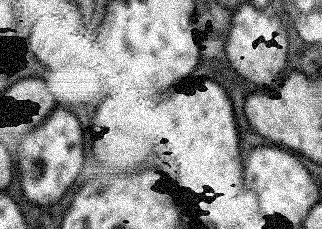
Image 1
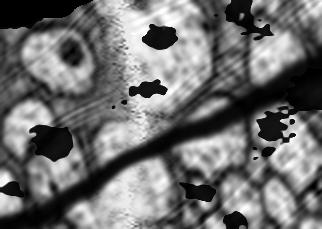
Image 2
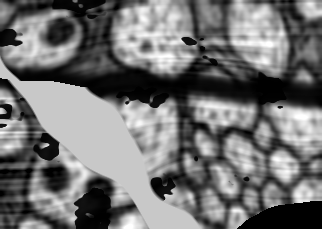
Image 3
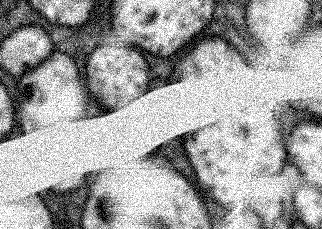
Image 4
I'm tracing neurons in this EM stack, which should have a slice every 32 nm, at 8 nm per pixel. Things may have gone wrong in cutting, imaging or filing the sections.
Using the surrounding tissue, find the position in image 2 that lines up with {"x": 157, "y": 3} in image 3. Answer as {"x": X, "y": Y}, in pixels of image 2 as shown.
{"x": 164, "y": 16}

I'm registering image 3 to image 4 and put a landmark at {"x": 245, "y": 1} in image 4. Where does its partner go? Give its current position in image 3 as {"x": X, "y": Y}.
{"x": 223, "y": 26}

